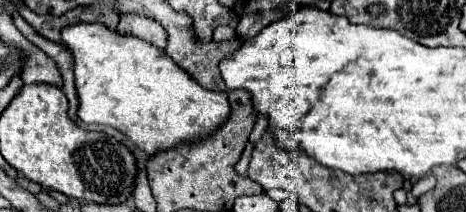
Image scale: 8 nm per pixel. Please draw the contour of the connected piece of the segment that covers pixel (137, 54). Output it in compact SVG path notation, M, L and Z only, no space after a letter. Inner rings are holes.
M79 22L61 30L61 42L73 56L79 118L85 124L107 124L121 130L147 154L207 136L227 120L227 94L205 90L163 50L143 38L117 34L99 22Z

